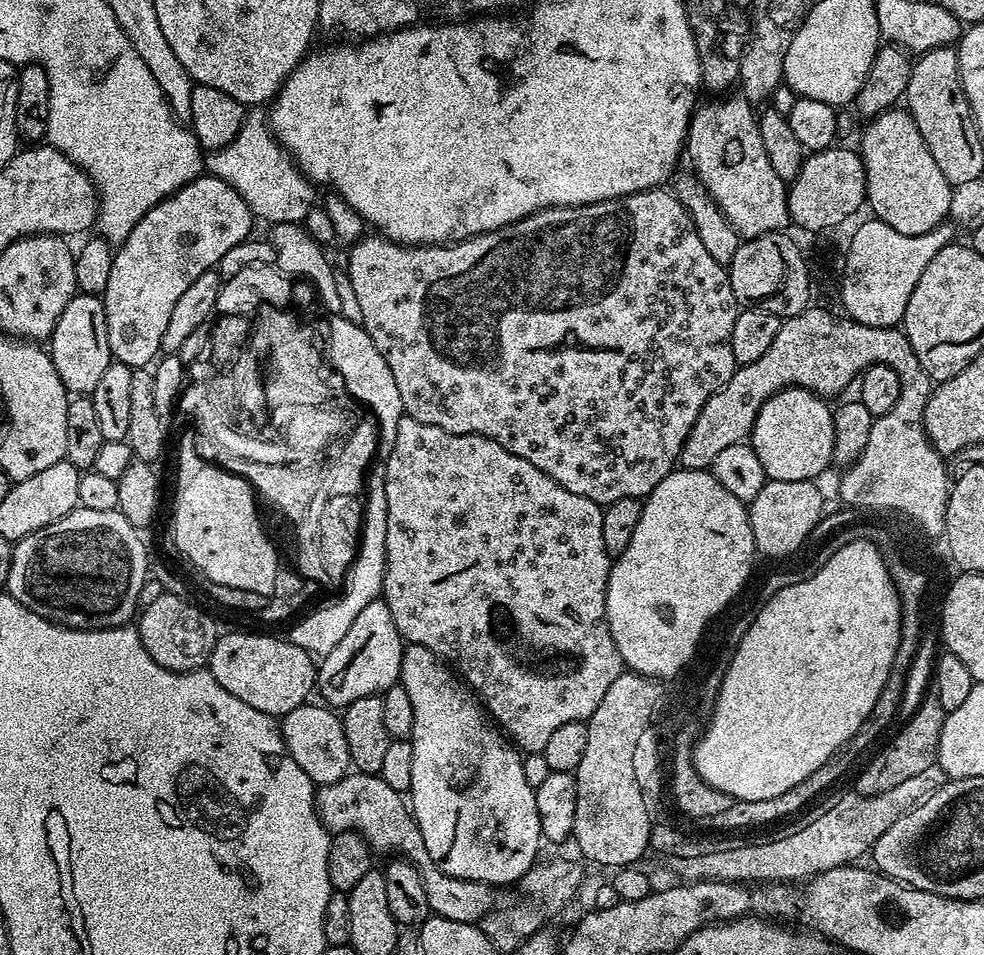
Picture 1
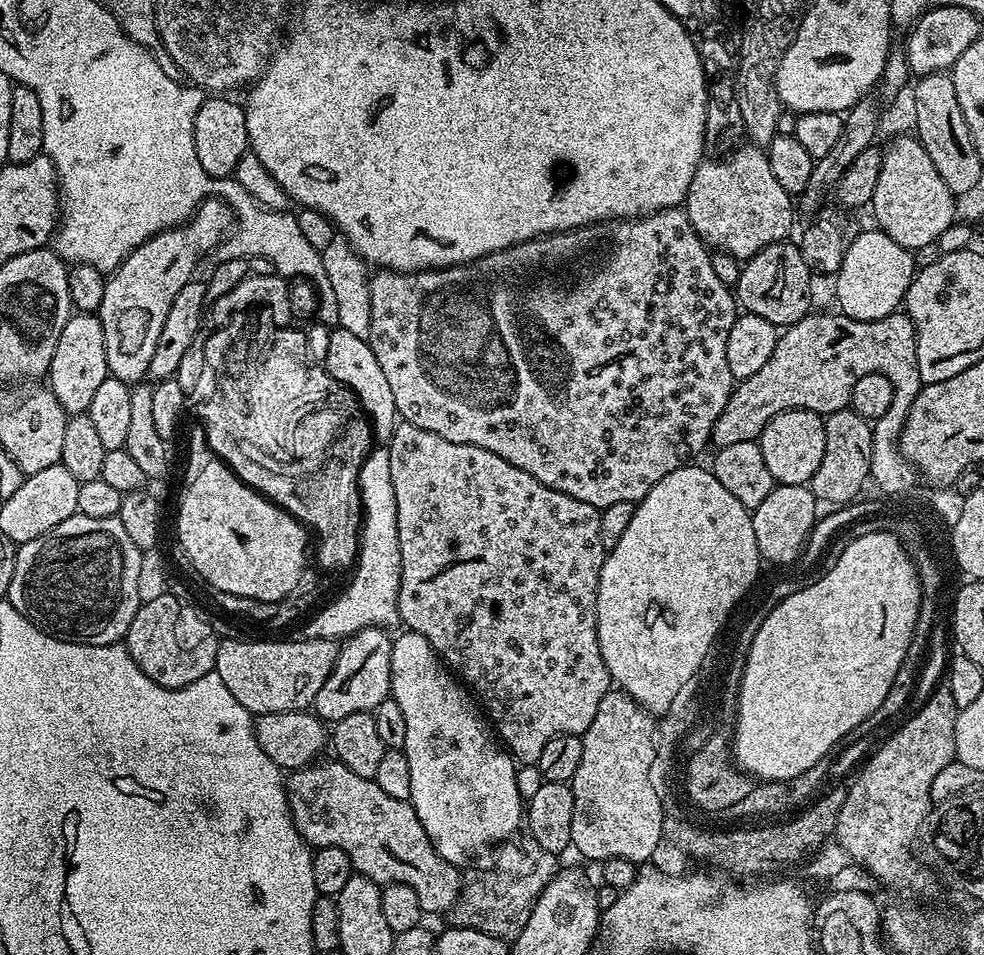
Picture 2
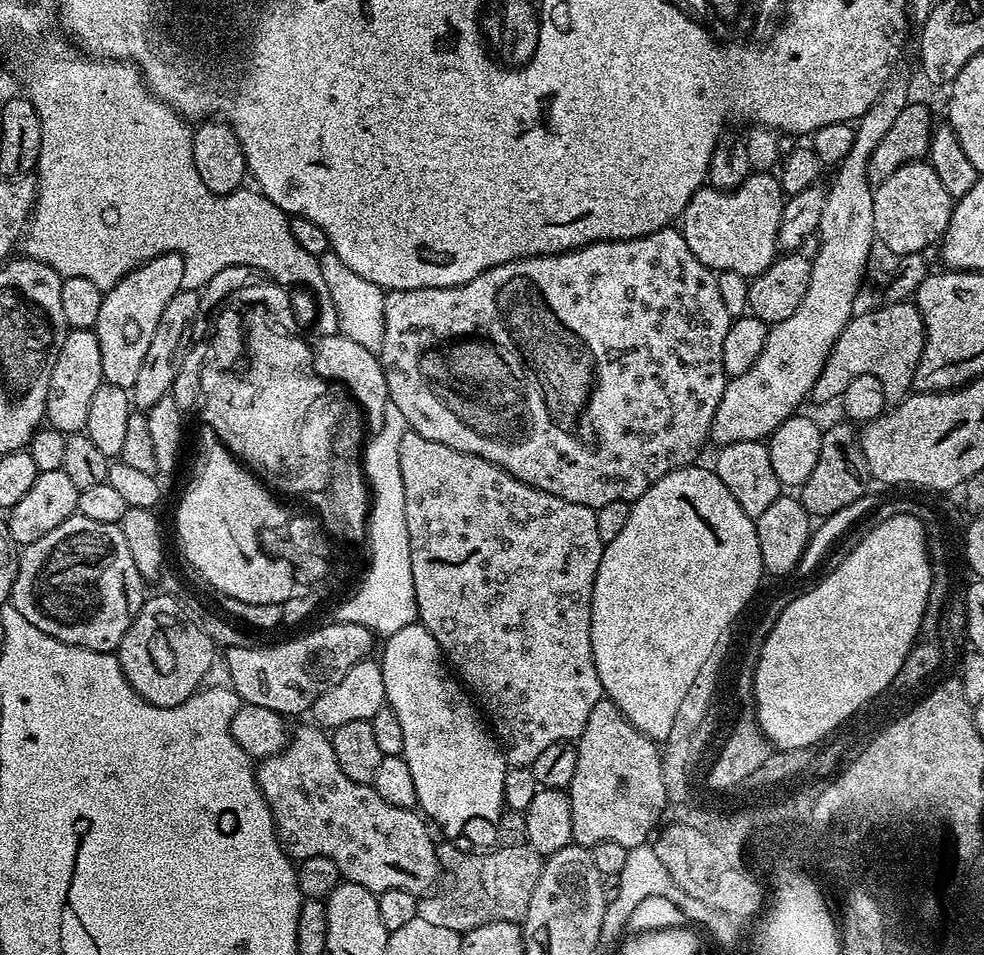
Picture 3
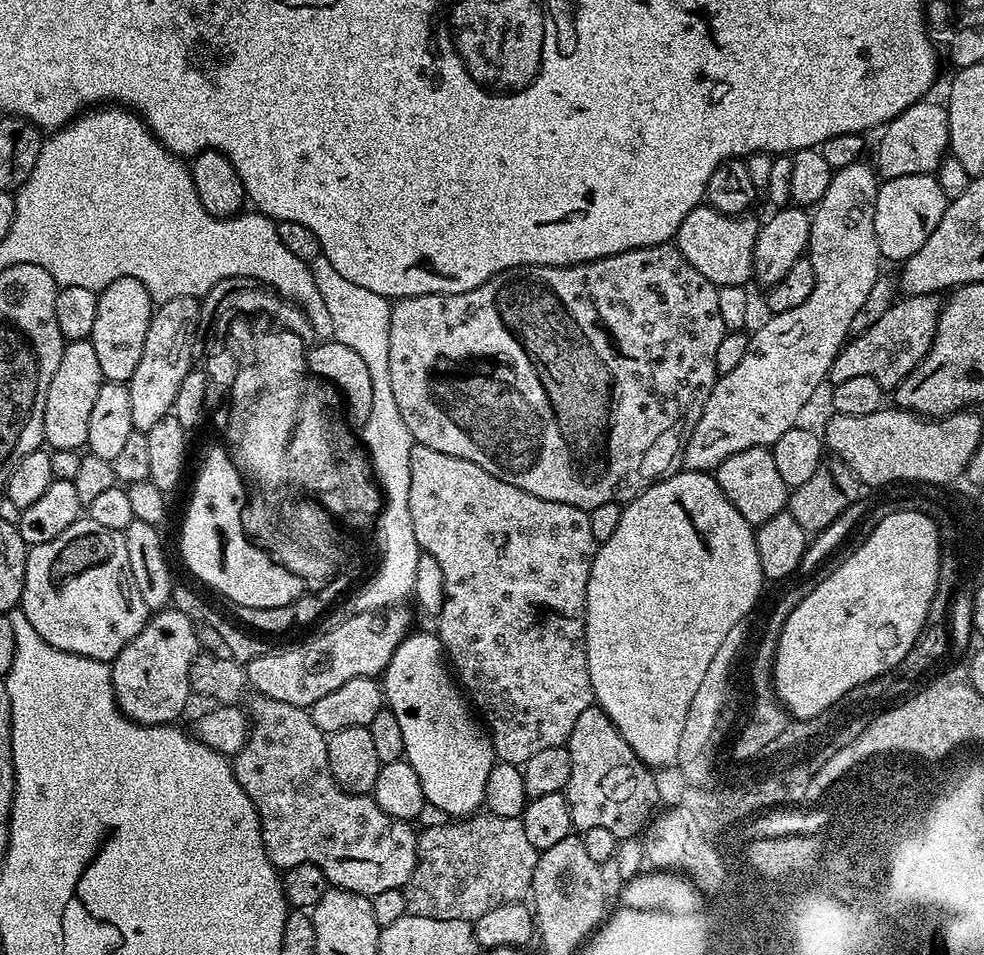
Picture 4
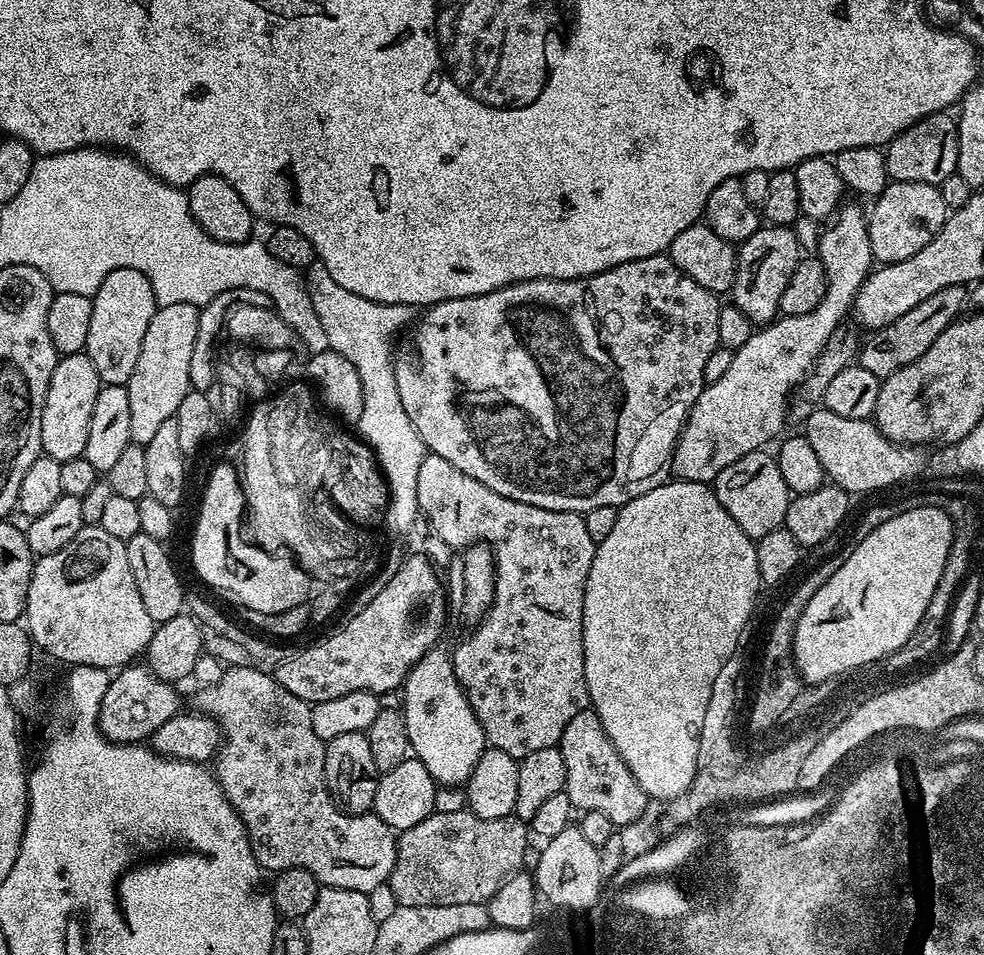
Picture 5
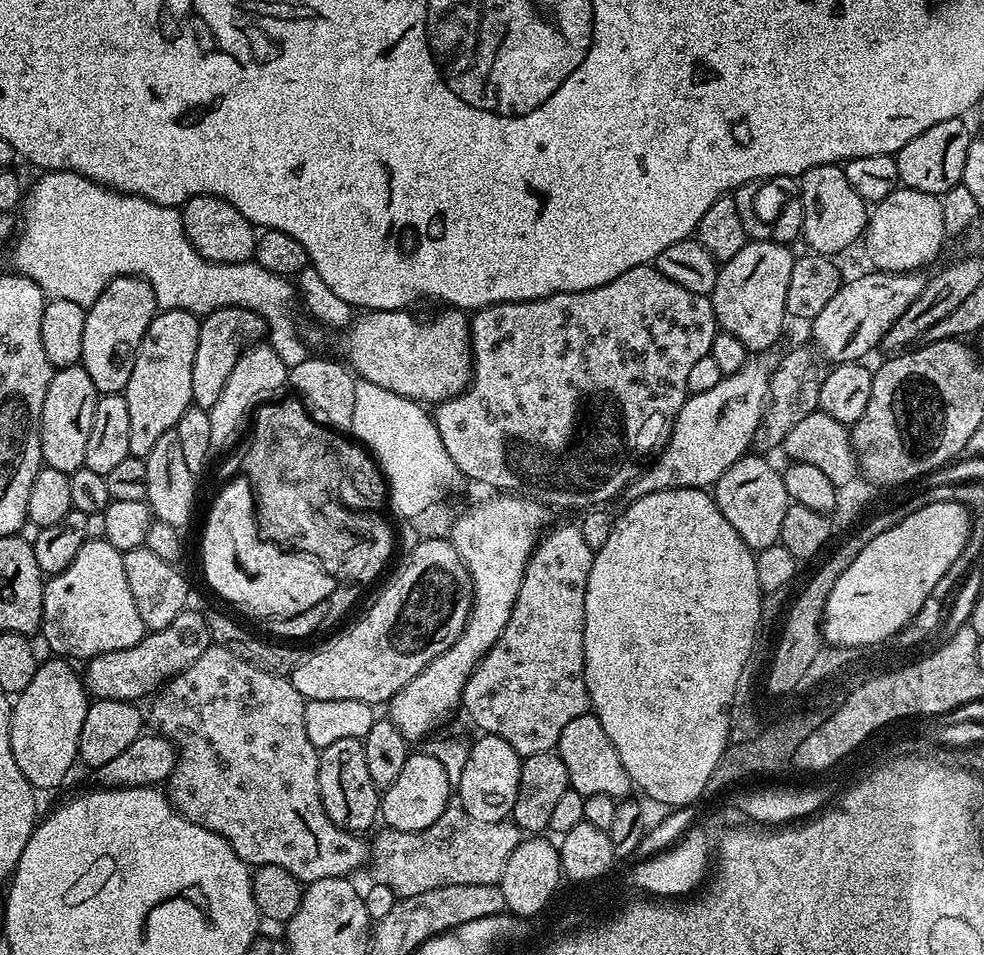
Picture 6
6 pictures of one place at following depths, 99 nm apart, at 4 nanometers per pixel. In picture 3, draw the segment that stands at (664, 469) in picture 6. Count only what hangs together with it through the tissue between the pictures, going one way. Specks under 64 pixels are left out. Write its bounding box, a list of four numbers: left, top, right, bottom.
[710,79,910,446]

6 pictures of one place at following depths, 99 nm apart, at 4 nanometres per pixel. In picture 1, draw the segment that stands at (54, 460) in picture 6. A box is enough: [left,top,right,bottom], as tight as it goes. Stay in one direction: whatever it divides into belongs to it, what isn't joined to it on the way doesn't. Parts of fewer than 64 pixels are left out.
[50,294,114,396]

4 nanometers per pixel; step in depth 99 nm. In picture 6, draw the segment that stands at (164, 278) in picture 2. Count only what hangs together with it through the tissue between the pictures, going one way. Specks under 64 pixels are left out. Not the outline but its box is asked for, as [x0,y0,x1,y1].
[80,276,156,393]

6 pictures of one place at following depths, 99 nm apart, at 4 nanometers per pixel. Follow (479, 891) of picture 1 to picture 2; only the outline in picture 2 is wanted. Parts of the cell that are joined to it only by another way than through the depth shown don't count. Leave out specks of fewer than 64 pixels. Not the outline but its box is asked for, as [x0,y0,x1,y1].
[286,760,461,914]

